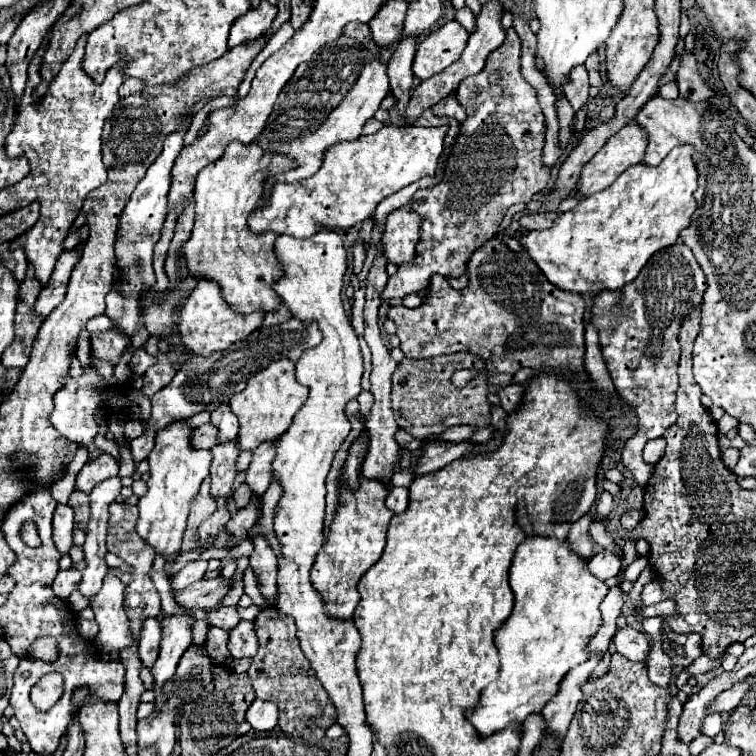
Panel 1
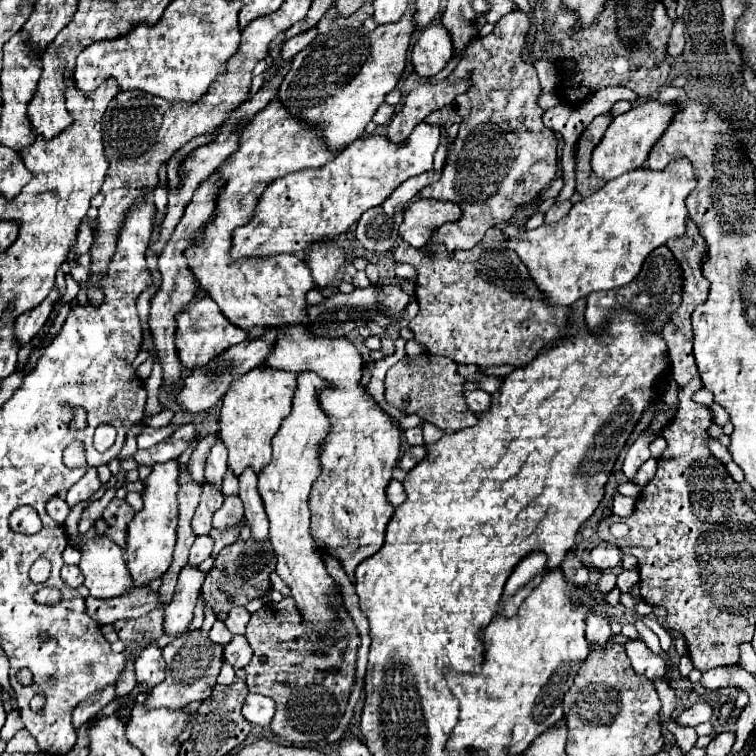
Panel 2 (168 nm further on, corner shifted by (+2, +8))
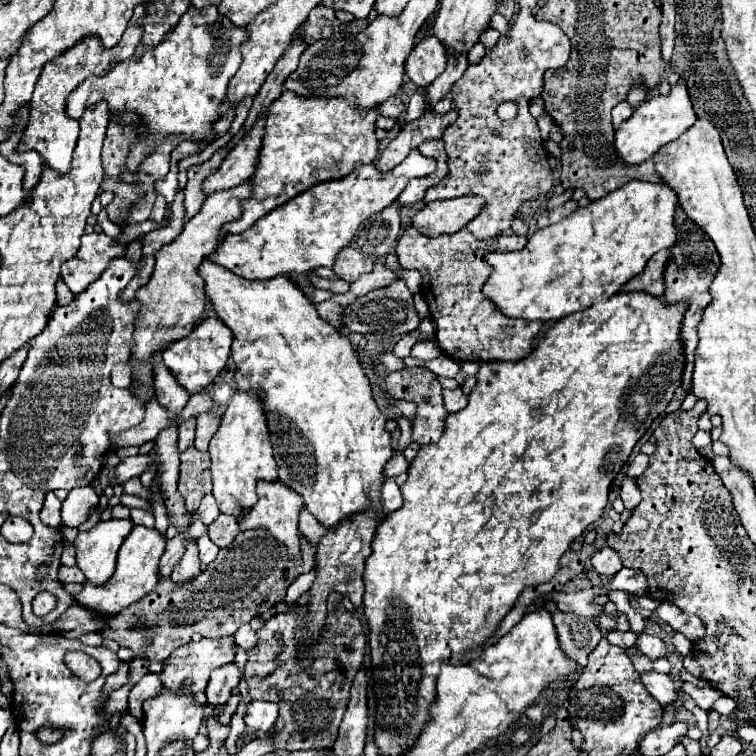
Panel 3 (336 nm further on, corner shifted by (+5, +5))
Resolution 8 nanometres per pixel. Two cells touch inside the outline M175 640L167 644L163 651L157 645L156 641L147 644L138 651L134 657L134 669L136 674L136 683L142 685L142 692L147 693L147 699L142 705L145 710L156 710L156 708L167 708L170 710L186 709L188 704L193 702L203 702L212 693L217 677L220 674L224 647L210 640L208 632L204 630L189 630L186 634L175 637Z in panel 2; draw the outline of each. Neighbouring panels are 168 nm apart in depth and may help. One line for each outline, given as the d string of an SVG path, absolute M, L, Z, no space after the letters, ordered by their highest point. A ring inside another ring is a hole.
M202 629L189 630L186 634L181 634L174 639L162 651L166 663L166 678L160 684L153 686L152 690L147 693L147 699L142 705L145 710L186 709L188 704L203 702L215 687L220 674L224 647L212 642L209 633Z
M156 641L147 644L134 657L136 683L142 685L142 692L148 693L153 686L166 678L166 663Z

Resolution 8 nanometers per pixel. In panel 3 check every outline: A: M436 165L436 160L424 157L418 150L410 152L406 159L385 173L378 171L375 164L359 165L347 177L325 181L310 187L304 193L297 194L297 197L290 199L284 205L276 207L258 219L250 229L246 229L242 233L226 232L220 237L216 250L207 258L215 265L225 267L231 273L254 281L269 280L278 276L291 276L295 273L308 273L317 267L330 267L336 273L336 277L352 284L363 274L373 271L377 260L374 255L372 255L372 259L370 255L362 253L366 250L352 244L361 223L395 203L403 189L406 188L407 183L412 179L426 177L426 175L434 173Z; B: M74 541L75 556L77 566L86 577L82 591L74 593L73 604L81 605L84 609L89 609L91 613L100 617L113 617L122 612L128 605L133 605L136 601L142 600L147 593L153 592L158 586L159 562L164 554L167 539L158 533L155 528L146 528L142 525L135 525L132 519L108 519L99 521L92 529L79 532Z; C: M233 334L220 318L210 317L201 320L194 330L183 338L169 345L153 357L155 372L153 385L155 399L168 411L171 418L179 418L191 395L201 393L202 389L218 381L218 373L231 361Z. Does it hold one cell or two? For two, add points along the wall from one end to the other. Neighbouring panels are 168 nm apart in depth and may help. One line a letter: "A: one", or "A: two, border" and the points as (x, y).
A: two, border (352, 244), (346, 245), (336, 254), (332, 267)
B: two, border (135, 525), (117, 550), (114, 570), (109, 578), (100, 584), (86, 580)
C: two, border (160, 353), (161, 360), (167, 370), (190, 395)

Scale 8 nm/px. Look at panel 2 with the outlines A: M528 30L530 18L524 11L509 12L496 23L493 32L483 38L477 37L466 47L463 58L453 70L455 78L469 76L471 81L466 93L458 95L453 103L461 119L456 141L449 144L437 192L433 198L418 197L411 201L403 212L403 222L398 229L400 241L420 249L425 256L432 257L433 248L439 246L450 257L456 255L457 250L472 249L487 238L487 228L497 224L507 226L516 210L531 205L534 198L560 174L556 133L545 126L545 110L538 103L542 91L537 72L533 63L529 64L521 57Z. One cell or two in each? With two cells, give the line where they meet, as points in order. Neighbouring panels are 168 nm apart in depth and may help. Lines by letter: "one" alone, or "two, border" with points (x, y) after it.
A: two, border (432, 198), (452, 201), (459, 208), (460, 216), (453, 221), (439, 225), (420, 249)

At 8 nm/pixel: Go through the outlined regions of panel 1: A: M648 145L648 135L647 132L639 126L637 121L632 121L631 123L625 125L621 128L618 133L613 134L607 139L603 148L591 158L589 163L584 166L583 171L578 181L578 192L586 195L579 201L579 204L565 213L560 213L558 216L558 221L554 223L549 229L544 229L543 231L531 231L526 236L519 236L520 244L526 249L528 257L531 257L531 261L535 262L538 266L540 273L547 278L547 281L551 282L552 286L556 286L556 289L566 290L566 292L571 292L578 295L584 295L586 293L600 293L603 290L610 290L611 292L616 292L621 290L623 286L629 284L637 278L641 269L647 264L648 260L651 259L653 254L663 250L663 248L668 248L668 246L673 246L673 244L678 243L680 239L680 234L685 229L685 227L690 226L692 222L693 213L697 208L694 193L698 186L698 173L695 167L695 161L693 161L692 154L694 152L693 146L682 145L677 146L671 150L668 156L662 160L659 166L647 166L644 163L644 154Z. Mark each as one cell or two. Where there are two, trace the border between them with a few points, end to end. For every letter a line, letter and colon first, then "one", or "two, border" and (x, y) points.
A: two, border (643, 163), (637, 163), (628, 167), (607, 187), (586, 196)

